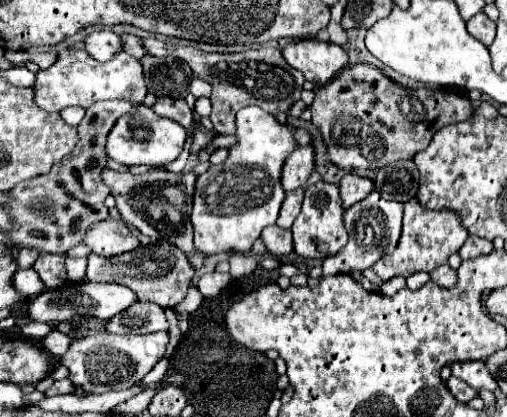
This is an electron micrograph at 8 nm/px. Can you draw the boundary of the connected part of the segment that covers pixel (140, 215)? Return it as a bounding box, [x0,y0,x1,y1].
[102,168,196,254]

